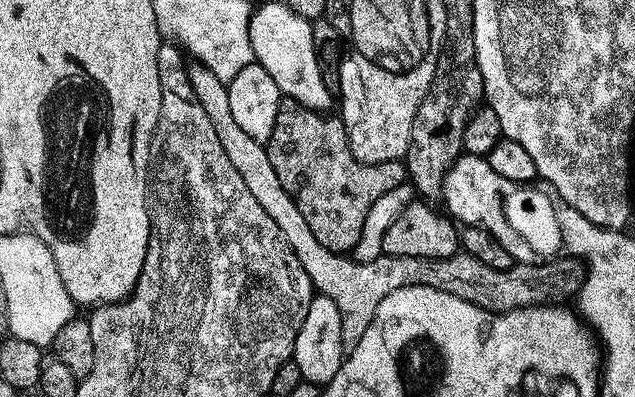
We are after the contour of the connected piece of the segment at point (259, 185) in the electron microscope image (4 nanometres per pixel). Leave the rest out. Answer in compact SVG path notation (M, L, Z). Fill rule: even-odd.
M197 61L189 66L188 76L202 109L206 109L206 117L210 117L210 122L214 124L214 133L218 133L218 141L222 143L222 149L226 149L226 157L230 157L230 165L234 165L234 169L238 169L242 181L246 181L246 189L250 189L250 193L254 193L258 205L262 205L262 209L266 209L266 213L270 213L274 225L278 225L282 237L287 241L288 248L296 254L298 261L302 261L302 269L306 269L313 288L323 298L334 301L334 305L338 305L338 313L342 313L342 345L345 356L352 355L354 349L358 349L358 344L362 342L362 337L366 337L366 329L370 329L379 307L382 306L382 301L386 301L386 297L390 297L390 293L398 293L398 289L407 287L438 289L450 293L470 305L478 305L482 310L493 313L521 311L524 307L535 307L547 304L549 301L559 300L556 298L564 291L564 271L560 267L516 265L510 271L499 271L490 269L490 265L482 265L482 261L463 253L449 259L419 259L418 257L394 257L383 254L379 259L369 263L358 263L355 258L348 255L335 255L333 251L326 249L326 245L318 242L318 237L314 237L310 225L306 225L306 217L302 217L302 212L298 209L298 205L294 205L290 193L286 193L286 189L282 189L282 181L278 181L278 173L274 173L274 165L270 165L267 146L254 141L254 137L250 137L250 133L245 133L242 125L238 125L234 111L230 109L228 84L220 81L210 69Z

